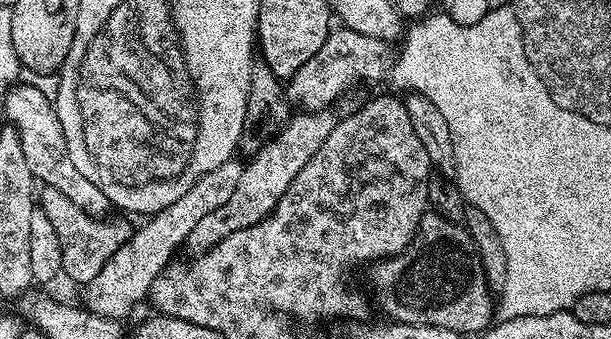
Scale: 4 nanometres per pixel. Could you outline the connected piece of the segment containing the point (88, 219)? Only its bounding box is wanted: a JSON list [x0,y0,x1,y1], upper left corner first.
[37,186,132,285]

